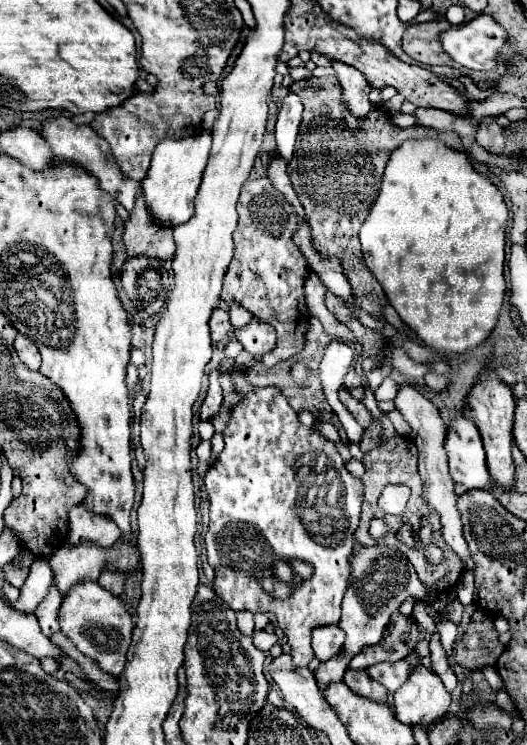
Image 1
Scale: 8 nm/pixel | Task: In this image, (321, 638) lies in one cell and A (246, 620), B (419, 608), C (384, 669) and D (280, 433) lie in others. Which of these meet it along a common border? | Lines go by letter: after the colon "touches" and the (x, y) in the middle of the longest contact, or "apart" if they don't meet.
A: apart
B: apart
C: apart
D: touches (312, 635)

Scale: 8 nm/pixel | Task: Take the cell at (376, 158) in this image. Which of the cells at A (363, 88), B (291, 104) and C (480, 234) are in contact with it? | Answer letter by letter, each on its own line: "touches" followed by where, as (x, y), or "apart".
A: touches (345, 103)
B: touches (300, 121)
C: touches (368, 214)

